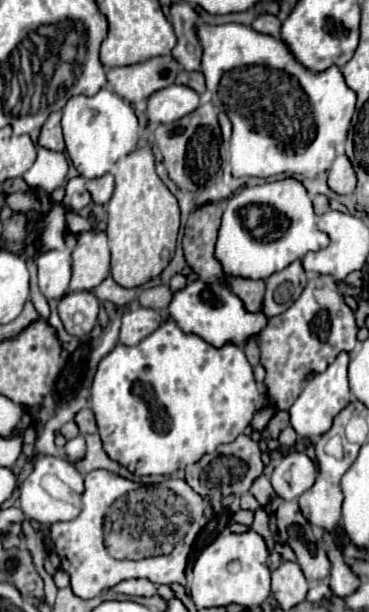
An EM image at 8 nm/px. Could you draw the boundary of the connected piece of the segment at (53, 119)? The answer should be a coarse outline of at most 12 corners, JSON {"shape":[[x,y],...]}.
{"shape":[[52,112],[42,126],[42,148],[64,150],[60,118],[62,112]]}

